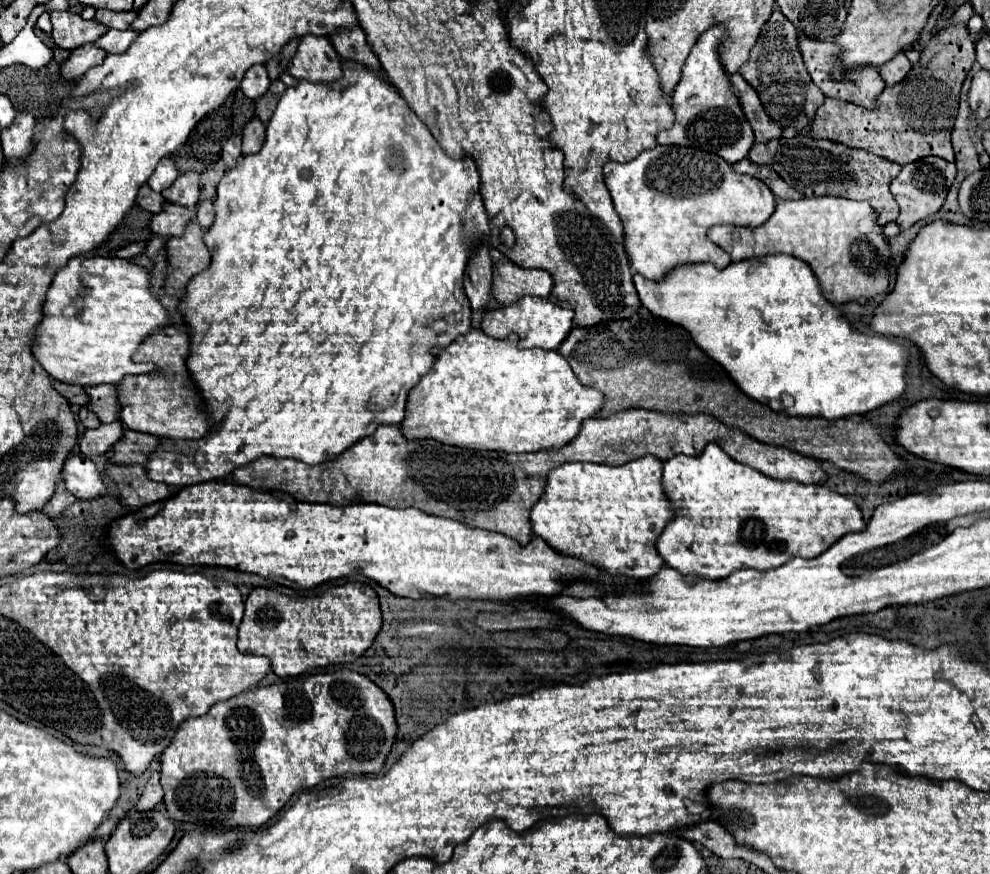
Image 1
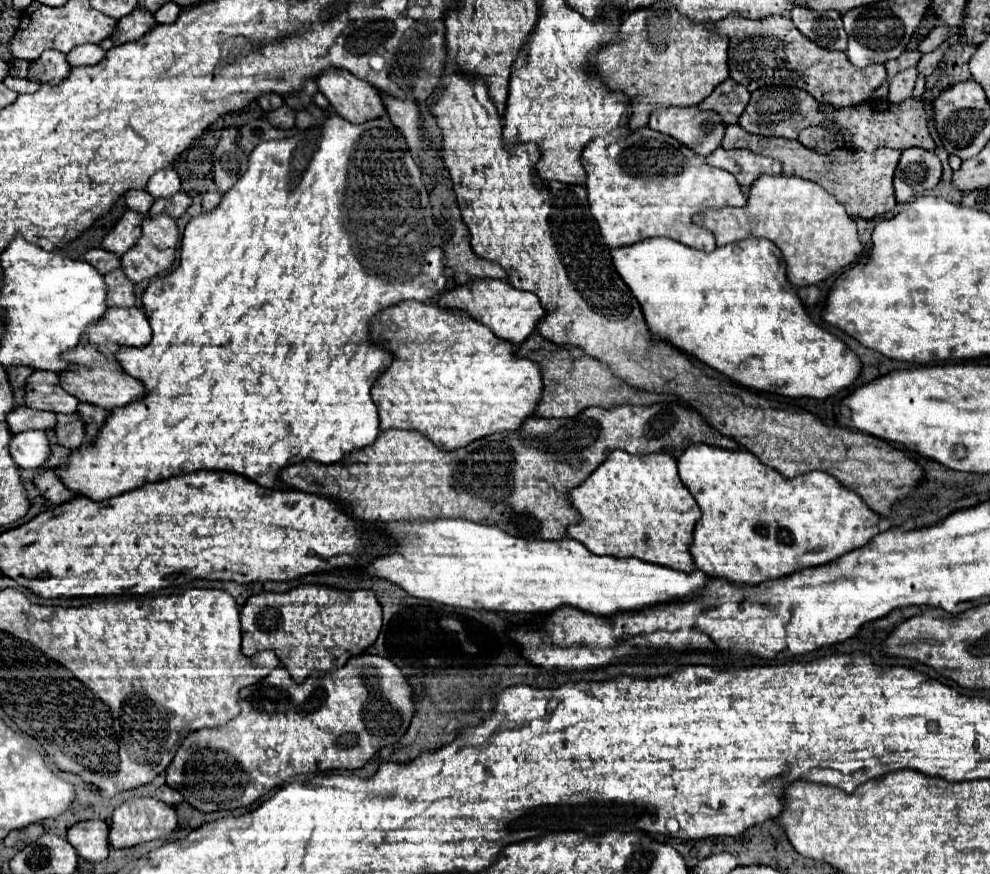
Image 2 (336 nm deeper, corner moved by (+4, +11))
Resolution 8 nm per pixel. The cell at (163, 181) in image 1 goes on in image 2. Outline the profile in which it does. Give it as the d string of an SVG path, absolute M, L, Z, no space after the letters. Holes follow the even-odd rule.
M166 168L166 170L158 170L150 180L146 190L154 196L154 198L168 198L176 192L180 192L180 178L176 174L174 168Z

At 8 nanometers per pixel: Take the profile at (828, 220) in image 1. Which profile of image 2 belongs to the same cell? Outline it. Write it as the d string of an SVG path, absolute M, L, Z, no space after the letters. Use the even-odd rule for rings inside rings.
M760 176L748 190L748 204L744 208L720 208L720 210L704 210L694 216L694 222L700 226L706 226L714 232L718 246L726 246L730 242L736 242L740 238L768 238L772 240L784 254L788 262L788 280L792 286L812 286L818 284L838 270L850 266L856 262L856 258L864 250L864 242L858 238L858 228L854 218L846 214L846 208L824 188L820 188L816 182L796 178L796 176Z

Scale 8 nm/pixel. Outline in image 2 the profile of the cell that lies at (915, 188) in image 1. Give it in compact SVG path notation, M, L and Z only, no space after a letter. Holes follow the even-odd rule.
M908 148L902 152L894 174L896 200L908 202L922 190L934 188L942 178L942 164L938 156L924 148Z

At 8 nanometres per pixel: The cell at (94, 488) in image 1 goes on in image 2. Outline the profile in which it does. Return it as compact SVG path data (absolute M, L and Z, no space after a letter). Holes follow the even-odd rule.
M20 432L10 442L10 454L20 468L42 470L50 452L52 448L46 432Z

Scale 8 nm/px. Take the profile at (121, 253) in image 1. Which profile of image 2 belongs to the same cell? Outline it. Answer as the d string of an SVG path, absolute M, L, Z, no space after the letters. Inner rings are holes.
M178 192L176 196L170 196L170 198L158 198L158 200L152 204L148 216L168 214L168 216L172 216L172 218L180 218L190 204L192 204L192 198L190 198L186 192Z

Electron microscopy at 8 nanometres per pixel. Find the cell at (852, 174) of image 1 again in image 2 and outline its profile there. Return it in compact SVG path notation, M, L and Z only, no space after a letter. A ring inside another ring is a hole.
M738 124L726 128L726 136L722 140L722 148L748 148L756 154L770 156L782 162L784 174L788 176L800 176L806 180L812 180L820 184L826 192L838 198L846 206L846 212L850 216L860 216L866 220L880 218L888 214L896 206L894 196L894 170L900 160L898 150L892 148L878 148L876 152L862 152L862 150L848 150L848 148L836 148L828 154L818 154L810 148L804 148L798 140L786 140L786 138L762 138L756 134L744 132Z

